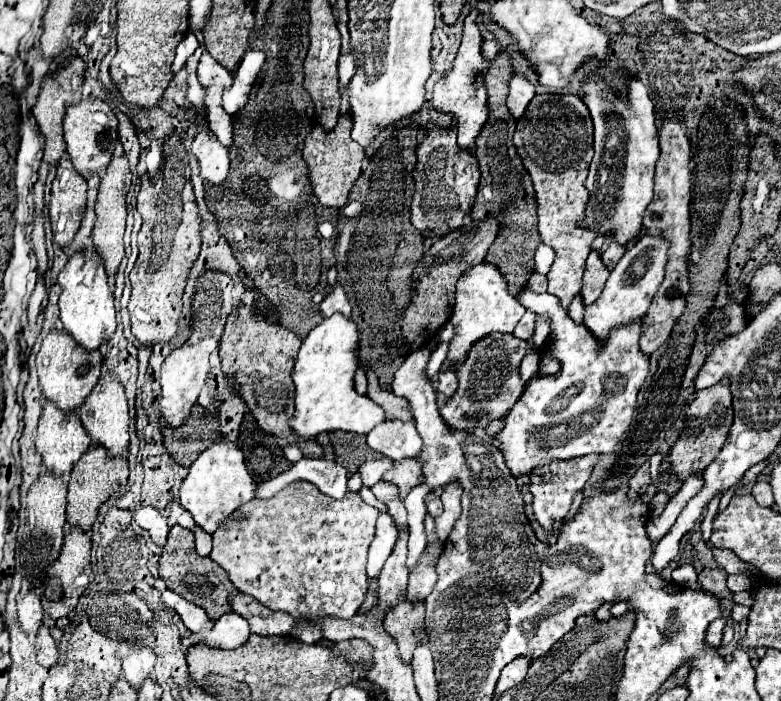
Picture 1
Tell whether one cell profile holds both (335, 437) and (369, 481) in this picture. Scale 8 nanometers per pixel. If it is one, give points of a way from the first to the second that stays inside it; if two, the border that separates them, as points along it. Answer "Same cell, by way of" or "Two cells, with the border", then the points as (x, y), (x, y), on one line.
Two cells, with the border (358, 472), (359, 466), (361, 466), (361, 464), (384, 457)

